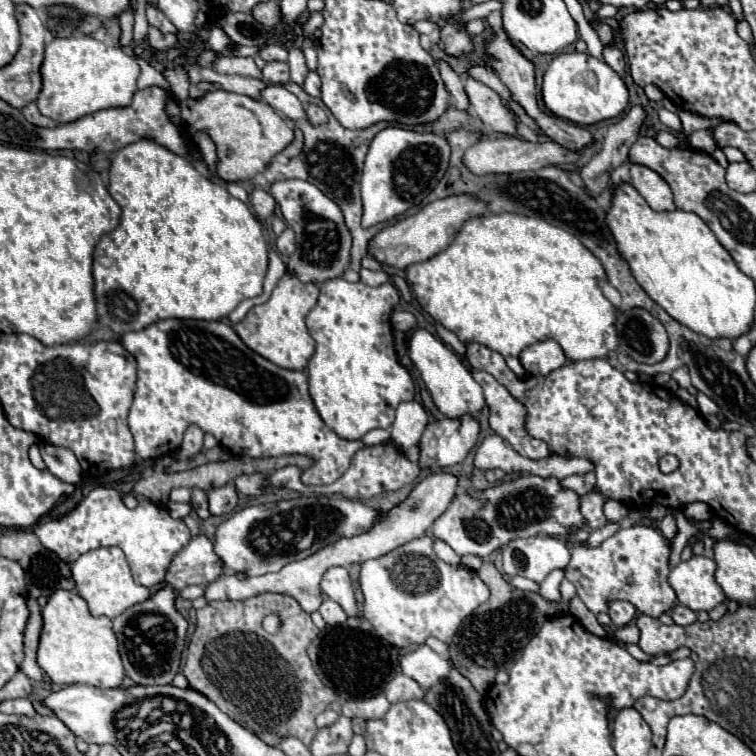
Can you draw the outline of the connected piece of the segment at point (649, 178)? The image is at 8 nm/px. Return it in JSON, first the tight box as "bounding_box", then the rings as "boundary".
{"bounding_box":[611,162,675,210],"boundary":[[[625,162],[611,172],[611,184],[619,186],[621,182],[629,182],[631,186],[635,186],[653,210],[675,210],[669,184],[655,170],[641,164]]]}

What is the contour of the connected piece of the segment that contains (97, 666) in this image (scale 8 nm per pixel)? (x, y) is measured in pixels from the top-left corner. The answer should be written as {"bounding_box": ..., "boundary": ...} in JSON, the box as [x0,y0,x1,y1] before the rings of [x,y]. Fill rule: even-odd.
{"bounding_box":[37,590,125,688],"boundary":[[[69,590],[53,592],[41,608],[41,616],[43,630],[39,638],[37,662],[55,684],[91,684],[97,688],[117,688],[121,684],[125,670],[109,618],[91,616],[87,602]]]}

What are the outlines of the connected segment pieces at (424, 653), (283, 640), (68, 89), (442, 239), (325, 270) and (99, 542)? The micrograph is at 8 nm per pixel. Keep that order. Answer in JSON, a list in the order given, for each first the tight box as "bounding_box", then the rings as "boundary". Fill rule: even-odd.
[{"bounding_box":[401,644,449,690],"boundary":[[[423,644],[401,658],[401,670],[405,676],[413,678],[421,688],[427,690],[433,686],[433,682],[439,682],[445,678],[445,674],[449,674],[449,664],[443,656]]]},{"bounding_box":[183,592,335,746],"boundary":[[[263,592],[239,602],[209,602],[205,608],[197,610],[195,634],[187,648],[187,662],[183,674],[189,680],[189,688],[205,694],[225,714],[229,714],[235,722],[243,724],[253,734],[257,734],[263,742],[277,746],[281,738],[295,736],[303,744],[309,744],[317,734],[315,716],[321,714],[335,700],[333,690],[329,690],[317,678],[313,664],[307,656],[307,646],[313,638],[317,638],[317,634],[319,630],[313,624],[311,616],[303,612],[299,602],[287,594]],[[271,612],[277,612],[281,618],[281,626],[275,634],[267,634],[261,626],[263,618]]]},{"bounding_box":[37,36,139,124],"boundary":[[[91,36],[55,38],[45,46],[45,60],[39,70],[43,86],[37,96],[37,106],[41,114],[53,118],[57,124],[73,122],[103,108],[129,106],[139,76],[139,64],[133,56],[121,48],[105,46]]]},{"bounding_box":[367,196,485,270],"boundary":[[[449,196],[443,200],[435,200],[435,202],[427,204],[425,208],[421,208],[417,214],[401,218],[393,226],[387,226],[381,232],[377,232],[369,240],[367,252],[383,266],[405,270],[407,266],[425,262],[425,260],[433,258],[435,254],[439,254],[441,250],[445,250],[449,246],[449,242],[453,242],[453,238],[455,238],[457,230],[463,226],[463,222],[471,216],[481,216],[481,214],[485,214],[485,204],[477,202],[475,198],[469,198],[469,196]]]},{"bounding_box":[269,180,351,284],"boundary":[[[279,180],[269,186],[269,194],[277,200],[285,222],[293,228],[297,236],[297,250],[287,262],[291,274],[301,278],[301,282],[321,284],[329,278],[337,278],[349,266],[351,234],[343,222],[339,206],[329,200],[315,184],[305,180]]]},{"bounding_box":[35,486,191,588],"boundary":[[[113,486],[93,488],[67,516],[37,524],[35,534],[47,550],[53,550],[67,564],[73,564],[81,554],[99,546],[119,546],[125,552],[133,580],[147,588],[153,588],[163,580],[171,558],[191,540],[183,520],[171,518],[163,506],[141,500],[137,508],[131,510],[123,504]]]}]

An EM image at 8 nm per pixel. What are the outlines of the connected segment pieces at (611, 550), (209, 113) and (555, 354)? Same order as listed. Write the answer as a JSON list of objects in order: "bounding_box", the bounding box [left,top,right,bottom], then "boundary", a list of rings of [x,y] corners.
[{"bounding_box":[565,524,677,618],"boundary":[[[635,524],[617,530],[597,548],[589,546],[587,542],[571,542],[571,562],[565,568],[565,578],[573,582],[577,596],[593,614],[607,612],[609,604],[615,600],[627,600],[641,614],[659,618],[677,602],[677,596],[667,582],[669,556],[669,540],[657,528]]]},{"bounding_box":[181,88,293,182],"boundary":[[[221,88],[211,90],[197,100],[183,100],[181,122],[189,134],[195,134],[197,130],[209,132],[219,152],[217,172],[225,182],[251,182],[255,174],[261,174],[265,166],[293,142],[293,126],[281,114],[277,114],[275,108],[263,100]]]},{"bounding_box":[519,338,569,374],"boundary":[[[551,338],[527,346],[521,352],[519,360],[521,360],[523,368],[531,374],[551,374],[553,370],[557,370],[569,362],[563,348]]]}]

